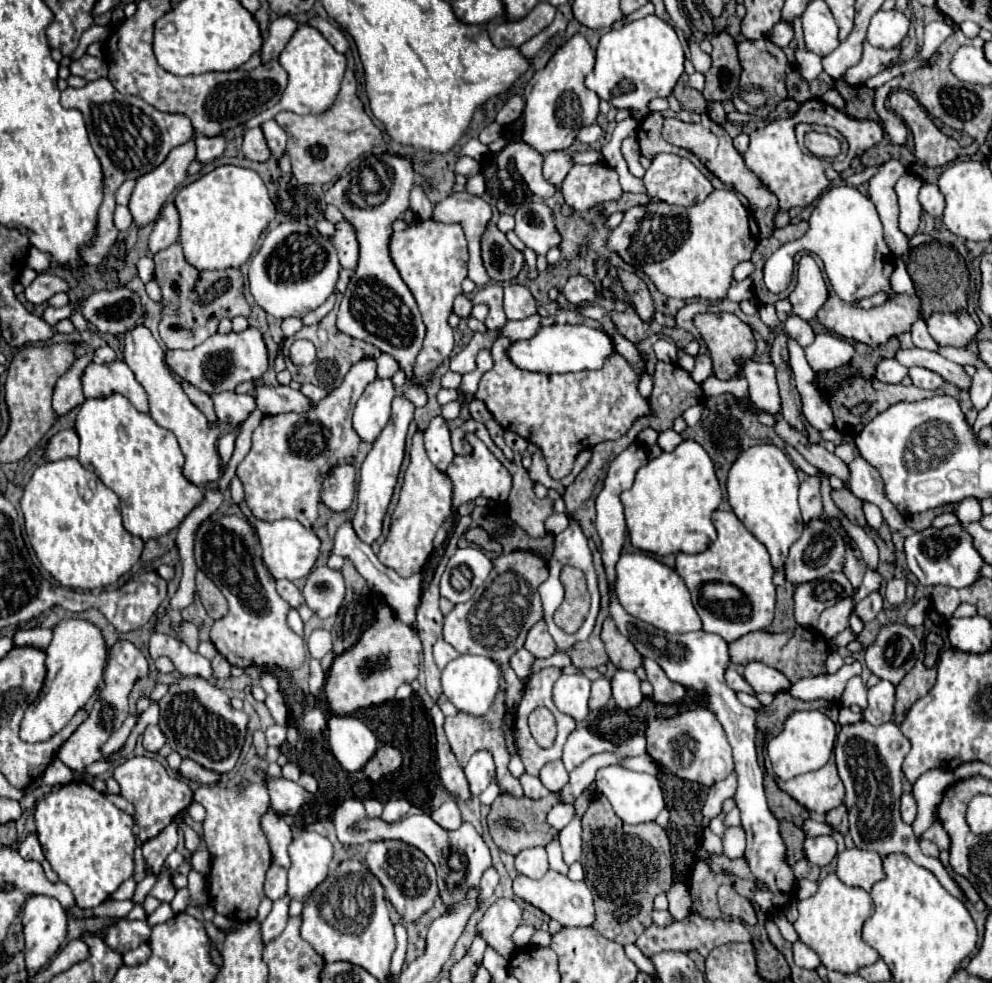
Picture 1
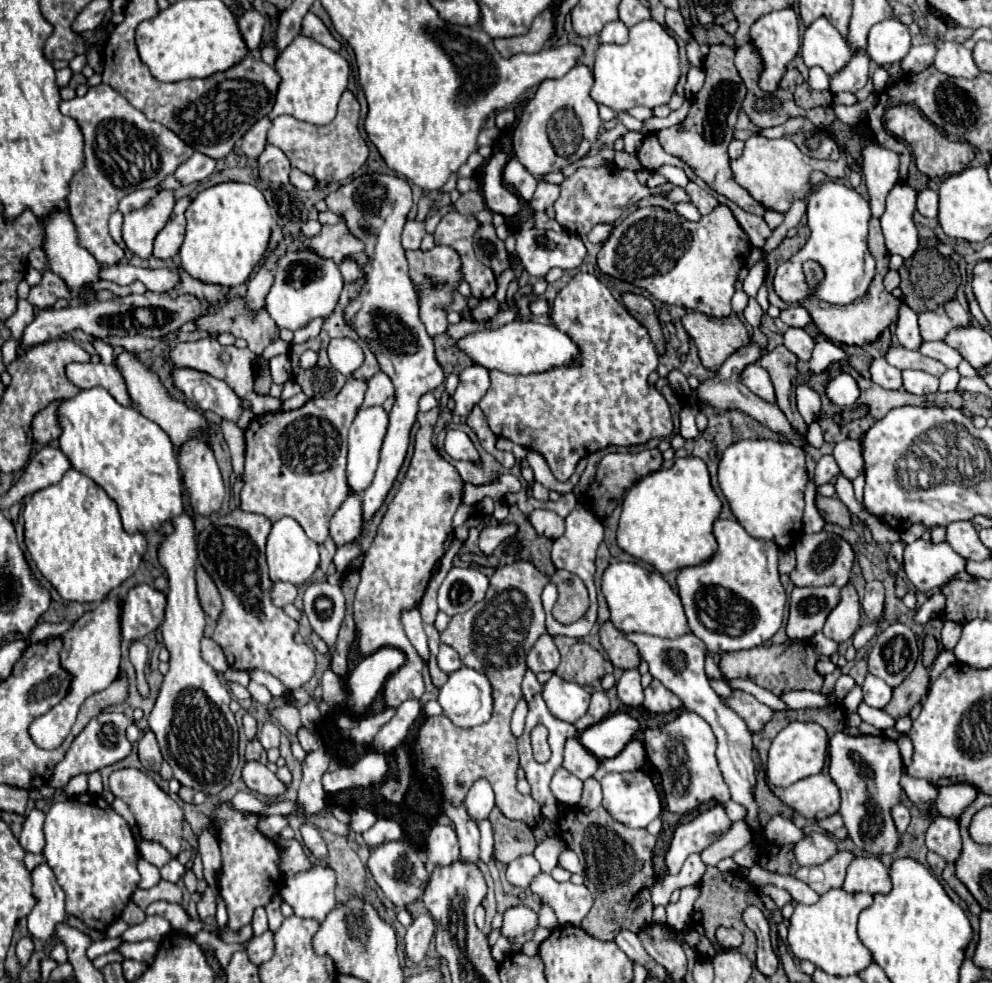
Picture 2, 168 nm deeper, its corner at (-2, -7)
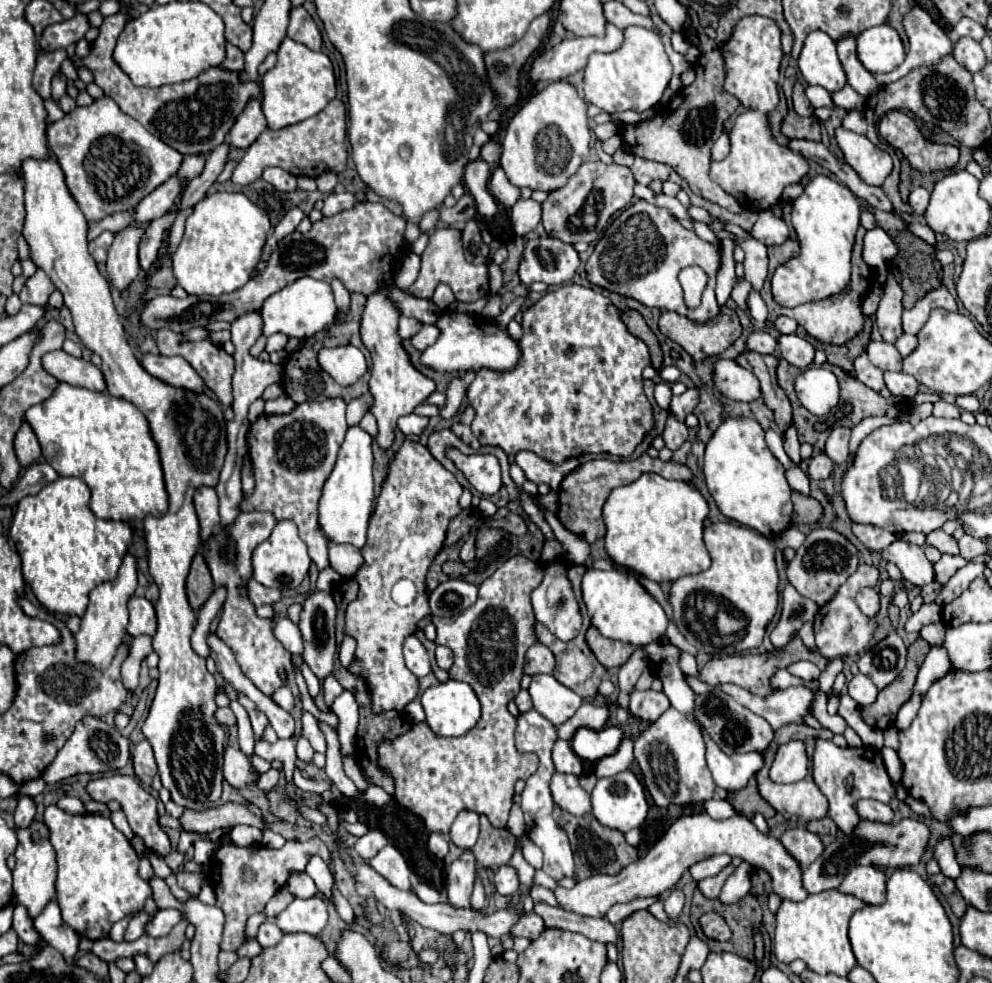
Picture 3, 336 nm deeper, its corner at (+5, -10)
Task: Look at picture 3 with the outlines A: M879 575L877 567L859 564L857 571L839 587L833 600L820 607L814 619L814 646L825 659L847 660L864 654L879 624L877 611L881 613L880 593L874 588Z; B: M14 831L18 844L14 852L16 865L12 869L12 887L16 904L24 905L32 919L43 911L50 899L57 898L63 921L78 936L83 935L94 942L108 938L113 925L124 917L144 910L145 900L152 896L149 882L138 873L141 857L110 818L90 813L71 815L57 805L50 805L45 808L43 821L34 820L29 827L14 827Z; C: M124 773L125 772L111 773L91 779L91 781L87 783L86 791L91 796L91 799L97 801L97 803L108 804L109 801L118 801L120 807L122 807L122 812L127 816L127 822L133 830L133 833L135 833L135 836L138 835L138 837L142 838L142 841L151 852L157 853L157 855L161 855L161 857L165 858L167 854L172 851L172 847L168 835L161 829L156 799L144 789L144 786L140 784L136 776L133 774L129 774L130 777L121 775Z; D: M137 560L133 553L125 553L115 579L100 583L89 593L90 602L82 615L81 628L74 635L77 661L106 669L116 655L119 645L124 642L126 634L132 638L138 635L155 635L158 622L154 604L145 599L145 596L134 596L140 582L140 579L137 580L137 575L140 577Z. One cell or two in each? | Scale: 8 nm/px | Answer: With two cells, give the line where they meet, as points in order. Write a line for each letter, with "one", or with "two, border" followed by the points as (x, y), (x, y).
A: two, border (873, 586), (865, 585), (856, 594), (855, 604), (865, 614), (876, 619)
B: two, border (44, 820), (49, 830), (49, 842), (56, 858), (57, 868), (54, 880), (56, 897)
C: one
D: two, border (133, 595), (127, 602), (126, 633)

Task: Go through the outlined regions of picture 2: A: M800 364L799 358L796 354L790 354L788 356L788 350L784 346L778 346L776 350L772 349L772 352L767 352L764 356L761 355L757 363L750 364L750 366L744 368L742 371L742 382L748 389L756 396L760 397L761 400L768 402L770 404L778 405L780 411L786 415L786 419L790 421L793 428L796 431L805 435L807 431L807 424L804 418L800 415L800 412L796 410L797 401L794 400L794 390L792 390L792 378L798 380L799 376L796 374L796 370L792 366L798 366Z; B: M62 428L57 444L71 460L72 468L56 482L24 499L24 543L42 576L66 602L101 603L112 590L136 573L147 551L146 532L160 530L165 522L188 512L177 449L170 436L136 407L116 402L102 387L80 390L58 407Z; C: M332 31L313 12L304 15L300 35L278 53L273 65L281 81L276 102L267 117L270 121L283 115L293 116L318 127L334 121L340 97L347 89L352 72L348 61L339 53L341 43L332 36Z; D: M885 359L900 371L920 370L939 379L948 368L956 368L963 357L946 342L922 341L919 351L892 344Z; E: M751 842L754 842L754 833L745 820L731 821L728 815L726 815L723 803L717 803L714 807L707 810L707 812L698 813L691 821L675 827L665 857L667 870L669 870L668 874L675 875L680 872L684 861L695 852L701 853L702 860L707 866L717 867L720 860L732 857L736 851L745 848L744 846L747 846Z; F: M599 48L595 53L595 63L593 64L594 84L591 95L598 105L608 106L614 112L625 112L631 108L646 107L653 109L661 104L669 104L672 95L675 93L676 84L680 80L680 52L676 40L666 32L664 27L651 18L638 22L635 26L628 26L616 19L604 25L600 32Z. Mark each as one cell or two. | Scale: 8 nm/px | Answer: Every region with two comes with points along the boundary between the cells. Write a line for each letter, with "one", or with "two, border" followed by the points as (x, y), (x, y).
A: two, border (757, 363), (769, 374), (776, 402)
B: two, border (72, 468), (87, 475), (115, 503), (122, 526), (129, 533), (141, 532), (143, 534)
C: two, border (301, 32), (303, 35), (307, 35), (338, 52)
D: two, border (918, 351), (937, 359), (947, 368)
E: two, border (731, 821), (728, 827), (701, 853)
F: two, border (629, 29), (628, 38), (623, 43), (599, 43)

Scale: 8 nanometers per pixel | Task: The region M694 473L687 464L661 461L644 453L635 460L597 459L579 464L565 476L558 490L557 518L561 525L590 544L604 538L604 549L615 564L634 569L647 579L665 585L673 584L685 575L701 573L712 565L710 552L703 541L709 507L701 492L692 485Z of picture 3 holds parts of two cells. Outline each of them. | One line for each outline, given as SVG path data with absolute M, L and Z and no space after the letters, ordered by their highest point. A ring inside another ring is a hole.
M644 453L641 457L635 460L629 459L597 459L588 461L588 463L579 464L574 471L565 476L561 482L558 490L558 509L556 512L557 518L561 525L578 535L590 544L598 543L598 540L604 538L606 533L605 522L603 522L602 509L609 497L611 490L622 487L622 485L629 485L636 479L639 479L644 473L657 473L664 479L685 481L691 483L694 479L691 468L687 464L676 463L675 461L661 461L658 458L651 458Z
M644 473L633 483L611 490L602 515L607 557L655 583L665 585L664 581L667 581L666 584L673 584L685 575L701 573L712 565L710 552L703 541L709 507L692 483Z

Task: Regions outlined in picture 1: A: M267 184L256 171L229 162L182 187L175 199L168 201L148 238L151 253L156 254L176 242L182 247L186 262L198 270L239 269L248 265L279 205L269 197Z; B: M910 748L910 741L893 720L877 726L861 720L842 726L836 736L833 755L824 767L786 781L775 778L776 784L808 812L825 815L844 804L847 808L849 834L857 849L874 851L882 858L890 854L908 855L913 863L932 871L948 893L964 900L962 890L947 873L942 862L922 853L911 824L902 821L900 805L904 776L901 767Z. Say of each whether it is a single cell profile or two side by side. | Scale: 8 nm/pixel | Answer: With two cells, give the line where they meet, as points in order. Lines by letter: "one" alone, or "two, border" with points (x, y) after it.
A: two, border (172, 200), (179, 219), (179, 241)
B: two, border (833, 754), (837, 774), (844, 787), (843, 803)

